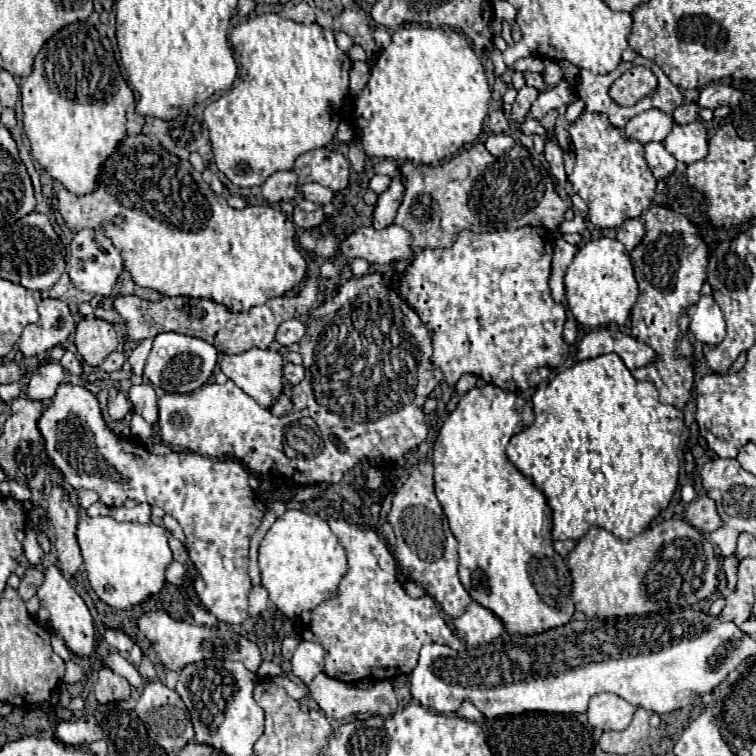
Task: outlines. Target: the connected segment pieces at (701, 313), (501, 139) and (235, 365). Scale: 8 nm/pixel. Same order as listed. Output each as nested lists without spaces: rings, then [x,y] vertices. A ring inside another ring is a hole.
[[[702,296],[698,304],[690,308],[690,332],[696,340],[716,346],[726,336],[726,324],[720,306],[712,296]]]
[[[492,134],[492,136],[488,136],[488,140],[486,140],[486,148],[488,148],[488,152],[492,152],[494,156],[500,156],[500,154],[508,152],[514,144],[516,144],[514,138],[508,136],[508,134]]]
[[[252,348],[238,356],[222,356],[220,370],[260,406],[272,406],[282,390],[282,354]]]

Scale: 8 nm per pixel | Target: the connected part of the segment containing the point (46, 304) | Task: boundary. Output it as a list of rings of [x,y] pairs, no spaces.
[[[46,298],[38,304],[40,320],[24,328],[18,348],[22,356],[44,356],[54,346],[60,346],[68,340],[72,330],[76,328],[74,318],[68,306],[62,300]]]

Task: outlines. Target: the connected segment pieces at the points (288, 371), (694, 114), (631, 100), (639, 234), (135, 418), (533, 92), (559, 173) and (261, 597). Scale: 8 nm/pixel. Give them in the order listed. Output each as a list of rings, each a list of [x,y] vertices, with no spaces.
[[[286,364],[286,366],[284,366],[284,378],[286,378],[290,384],[298,384],[298,382],[302,382],[302,378],[304,378],[304,368],[302,368],[302,366],[296,366],[296,364]]]
[[[688,102],[688,104],[682,104],[680,108],[674,110],[674,122],[676,124],[690,124],[698,118],[698,112],[700,112],[700,106],[696,102]]]
[[[632,66],[610,88],[610,96],[620,106],[634,106],[656,88],[656,76],[644,66]]]
[[[630,218],[616,230],[616,238],[624,244],[624,248],[628,252],[632,252],[640,244],[644,234],[646,234],[646,228],[644,228],[640,218]]]
[[[132,414],[132,422],[130,422],[130,432],[136,440],[140,440],[142,444],[146,444],[152,438],[152,426],[140,416],[140,414]]]
[[[530,86],[520,88],[520,90],[518,90],[518,96],[516,96],[514,104],[512,104],[510,120],[514,120],[514,122],[524,120],[524,118],[526,118],[526,112],[530,110],[530,106],[532,106],[532,102],[538,98],[538,94],[540,94],[540,90],[536,90],[536,88],[530,88]]]
[[[554,138],[546,144],[544,156],[546,156],[546,160],[548,160],[548,164],[550,164],[550,170],[552,170],[554,178],[558,180],[558,184],[564,186],[566,180],[568,180],[568,176],[566,176],[566,172],[564,172],[564,164],[562,164],[562,150],[560,150],[560,146],[556,144]]]
[[[252,586],[250,590],[250,616],[256,618],[260,616],[268,606],[268,592],[264,586]]]

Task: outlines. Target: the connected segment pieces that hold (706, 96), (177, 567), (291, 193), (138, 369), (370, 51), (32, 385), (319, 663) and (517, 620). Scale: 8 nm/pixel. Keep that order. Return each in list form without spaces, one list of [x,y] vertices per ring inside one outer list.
[[[714,82],[710,86],[706,86],[702,92],[700,92],[700,98],[698,98],[698,104],[702,108],[718,108],[718,106],[734,106],[738,104],[738,100],[742,98],[742,90],[736,90],[734,86],[730,84],[722,84],[722,82]]]
[[[172,562],[166,570],[166,580],[178,589],[183,589],[184,566],[180,562]]]
[[[294,170],[274,172],[262,186],[262,196],[268,202],[292,200],[298,196],[298,176]]]
[[[142,340],[134,350],[132,354],[128,356],[128,362],[132,366],[132,372],[138,376],[142,376],[142,370],[144,370],[146,360],[152,348],[152,340]]]
[[[344,8],[338,16],[338,22],[340,22],[340,28],[354,40],[354,44],[362,46],[366,56],[368,56],[368,64],[370,68],[374,66],[374,60],[380,52],[380,48],[374,44],[374,38],[372,38],[372,32],[368,28],[368,22],[366,22],[366,14],[364,10],[360,8]]]
[[[58,362],[38,366],[28,382],[28,398],[50,402],[50,398],[56,394],[56,388],[64,382],[64,376],[66,372]]]
[[[302,640],[292,656],[292,674],[310,684],[324,670],[324,650],[318,642]]]
[[[492,384],[472,388],[460,398],[434,442],[434,484],[450,530],[458,540],[460,582],[474,602],[484,604],[484,608],[504,620],[504,628],[510,636],[532,636],[568,624],[576,608],[572,602],[572,574],[566,560],[552,548],[552,510],[548,500],[530,478],[510,464],[506,444],[500,440],[504,416],[508,416],[512,400],[516,400],[516,394]]]

